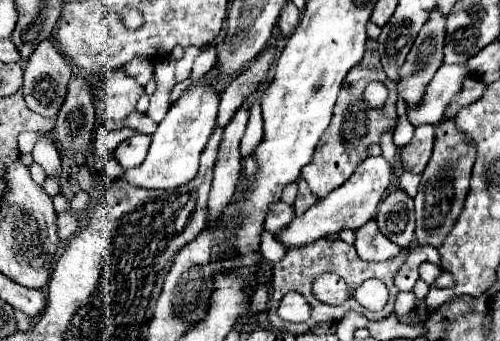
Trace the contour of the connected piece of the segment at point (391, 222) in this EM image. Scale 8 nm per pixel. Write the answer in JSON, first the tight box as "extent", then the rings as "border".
{"extent":[376,191,414,249],"border":[[[392,191],[376,213],[378,229],[396,245],[406,249],[414,243],[414,201],[404,191]]]}

